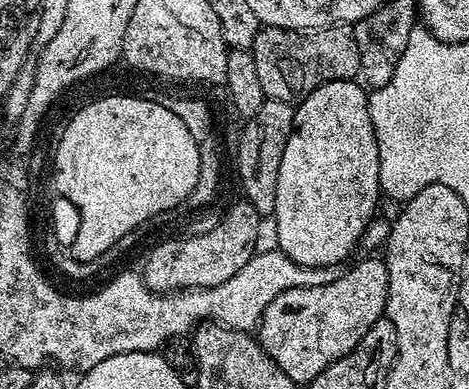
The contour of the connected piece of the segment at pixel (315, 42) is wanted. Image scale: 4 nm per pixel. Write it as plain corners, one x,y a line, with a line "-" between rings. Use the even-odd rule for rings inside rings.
337,26
310,32
261,27
251,49
265,97
295,105
326,82
356,80
361,75
358,42
351,27

